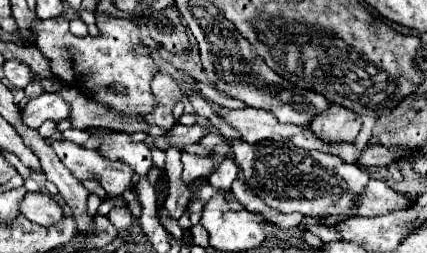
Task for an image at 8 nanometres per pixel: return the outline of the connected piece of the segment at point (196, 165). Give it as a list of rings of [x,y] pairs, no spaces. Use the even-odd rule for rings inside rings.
[[[182,153],[182,165],[184,165],[184,171],[182,171],[182,179],[186,183],[194,181],[194,179],[200,179],[200,177],[206,177],[210,175],[212,167],[214,167],[214,161],[210,157],[202,157],[202,155],[192,155],[192,153]]]

